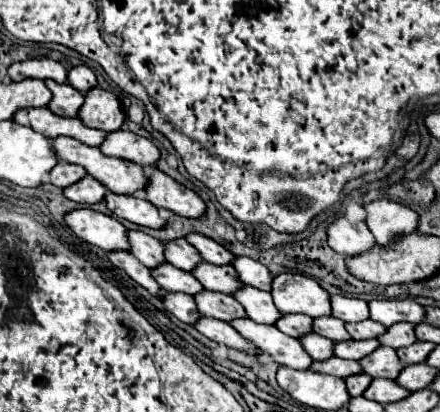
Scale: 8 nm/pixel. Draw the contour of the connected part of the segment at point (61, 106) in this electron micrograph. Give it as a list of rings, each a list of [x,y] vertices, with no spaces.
[[[47,80],[45,84],[53,92],[53,100],[49,102],[49,108],[53,110],[53,114],[75,118],[79,114],[79,106],[83,106],[85,102],[85,94],[75,90],[69,84],[57,84],[51,80]]]

